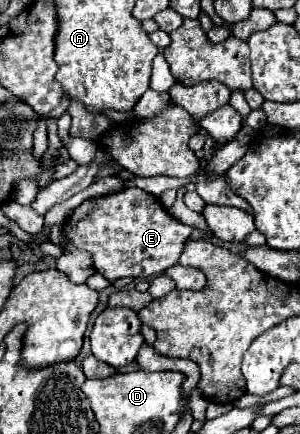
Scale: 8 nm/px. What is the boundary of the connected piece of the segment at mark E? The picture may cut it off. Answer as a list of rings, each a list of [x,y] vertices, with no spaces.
[[[125,188],[119,194],[109,194],[101,198],[89,198],[81,206],[75,208],[73,216],[65,222],[65,230],[71,238],[69,248],[83,248],[93,256],[93,266],[101,272],[107,280],[117,278],[153,278],[163,274],[167,268],[177,264],[179,254],[183,252],[185,240],[189,240],[193,228],[181,224],[179,220],[171,218],[163,208],[161,200],[141,188]]]

